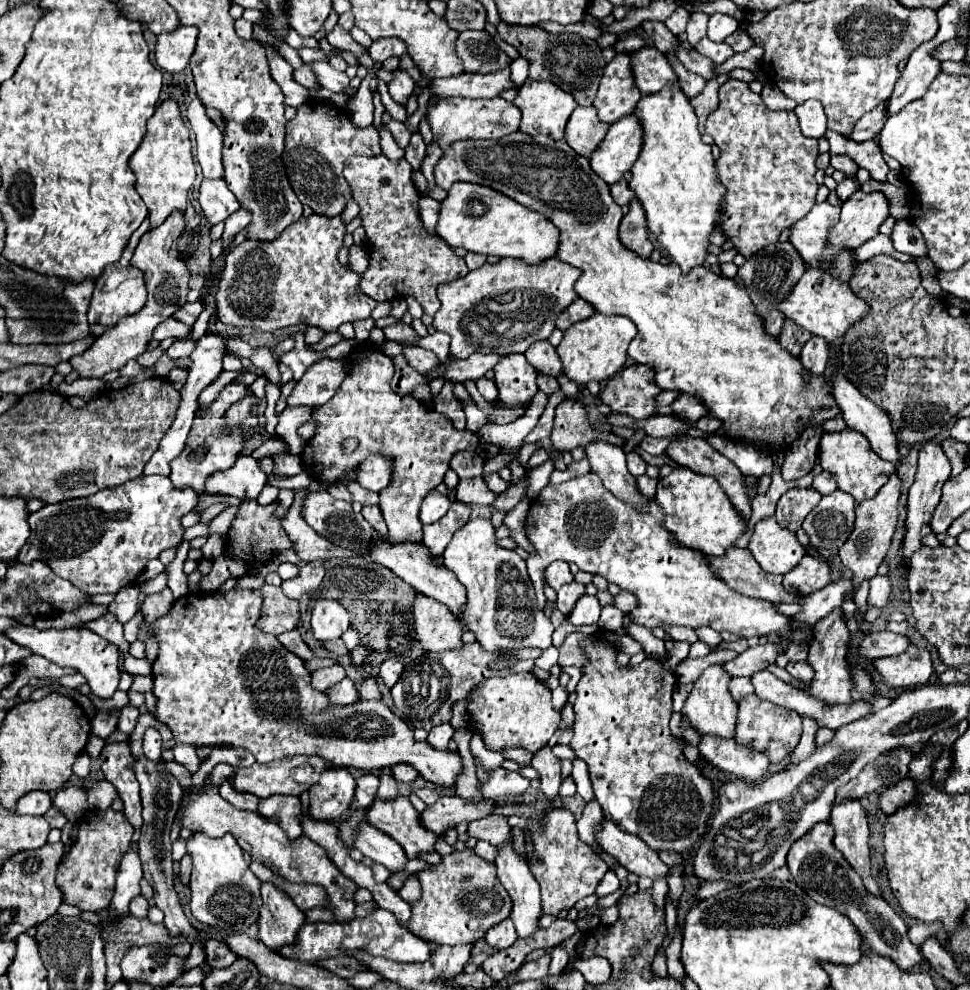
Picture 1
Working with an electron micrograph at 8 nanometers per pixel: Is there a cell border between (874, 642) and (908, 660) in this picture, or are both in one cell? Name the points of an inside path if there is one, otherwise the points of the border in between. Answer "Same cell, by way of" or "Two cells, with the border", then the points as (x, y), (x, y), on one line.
Two cells, with the border (873, 661), (875, 659), (880, 659), (881, 657), (900, 655), (901, 653), (903, 653), (903, 651), (906, 651), (911, 646)

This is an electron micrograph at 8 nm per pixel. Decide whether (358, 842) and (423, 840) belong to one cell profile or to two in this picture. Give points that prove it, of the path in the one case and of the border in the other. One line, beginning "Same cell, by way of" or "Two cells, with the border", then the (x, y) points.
Two cells, with the border (366, 822), (395, 839), (403, 847), (404, 854), (406, 854), (408, 860)

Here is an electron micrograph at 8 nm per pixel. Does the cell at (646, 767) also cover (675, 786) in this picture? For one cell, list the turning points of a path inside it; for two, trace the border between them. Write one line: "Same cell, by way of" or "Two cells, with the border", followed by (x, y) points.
Same cell, by way of (666, 781)

